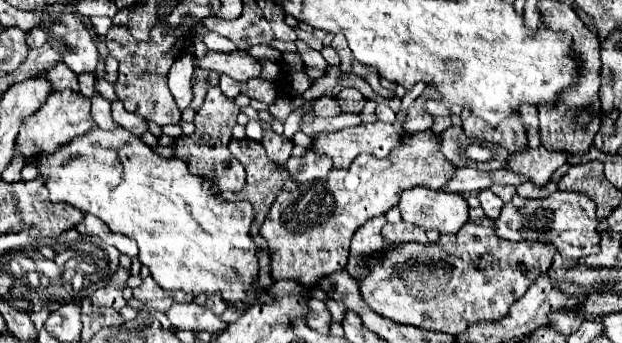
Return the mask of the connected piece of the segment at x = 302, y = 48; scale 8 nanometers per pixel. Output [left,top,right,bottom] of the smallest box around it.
[295,41,327,69]

